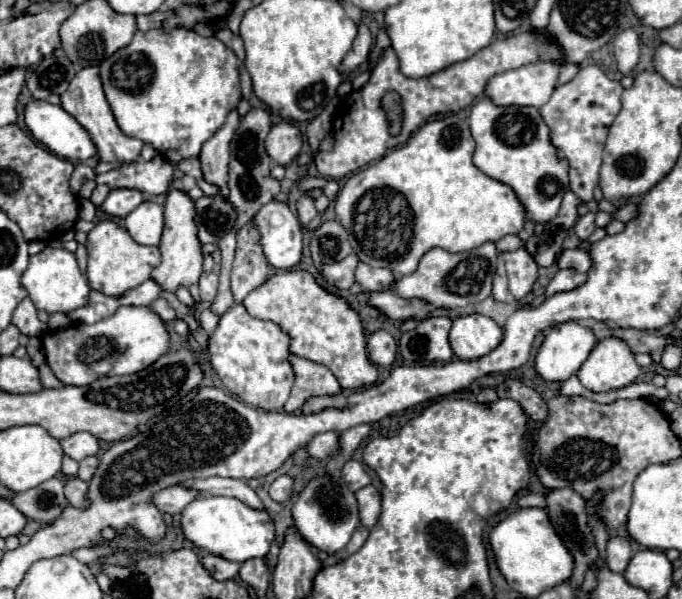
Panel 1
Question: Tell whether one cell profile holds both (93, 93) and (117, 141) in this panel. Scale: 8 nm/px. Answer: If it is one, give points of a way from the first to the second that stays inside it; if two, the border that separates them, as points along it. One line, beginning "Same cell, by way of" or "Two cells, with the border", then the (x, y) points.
Same cell, by way of (100, 119)

